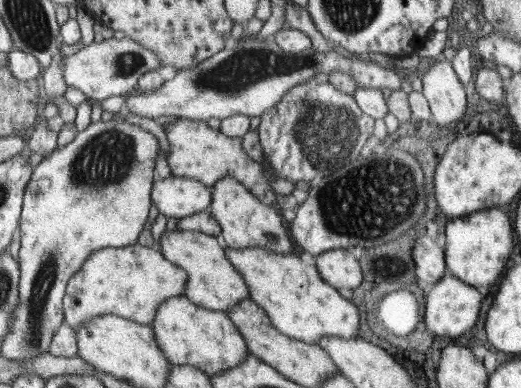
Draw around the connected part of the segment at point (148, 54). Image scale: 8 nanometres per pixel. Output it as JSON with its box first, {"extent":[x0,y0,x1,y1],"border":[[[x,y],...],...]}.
{"extent":[64,37,160,101],"border":[[[129,37],[122,39],[110,38],[101,43],[80,45],[68,50],[64,59],[64,78],[67,88],[80,89],[88,99],[104,101],[109,97],[124,96],[137,87],[137,81],[147,72],[160,67],[160,58],[153,50]]]}

